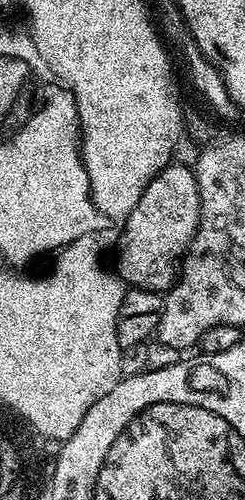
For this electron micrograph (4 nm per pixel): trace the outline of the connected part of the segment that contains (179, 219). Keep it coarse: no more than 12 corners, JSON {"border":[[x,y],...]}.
{"border":[[172,162],[116,245],[130,288],[165,294],[198,229],[200,190]]}

